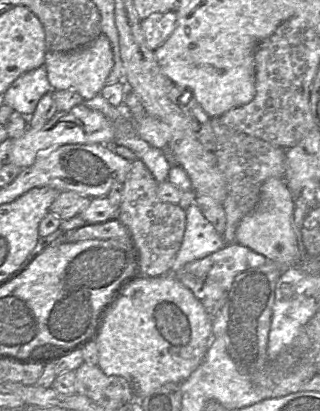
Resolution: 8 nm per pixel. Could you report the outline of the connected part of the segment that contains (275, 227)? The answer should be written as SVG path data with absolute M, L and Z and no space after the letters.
M269 178L261 186L255 209L244 216L236 231L236 242L263 255L268 261L295 266L299 260L298 244L293 230L294 203L290 190L282 178Z

